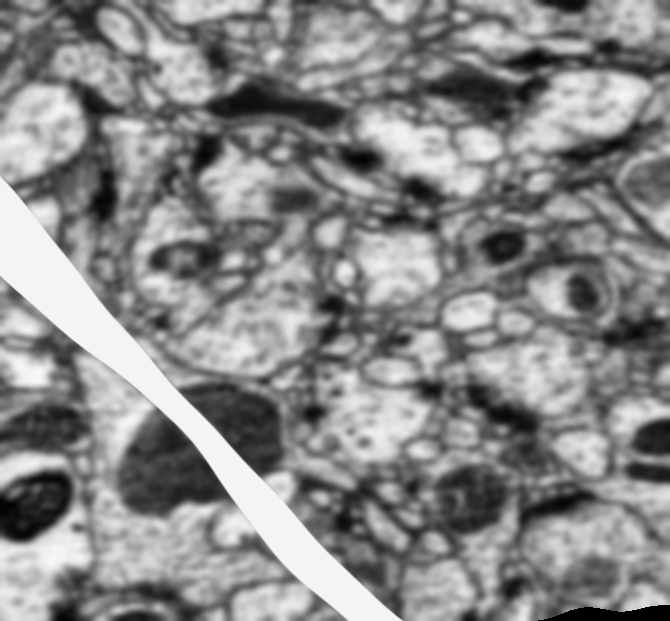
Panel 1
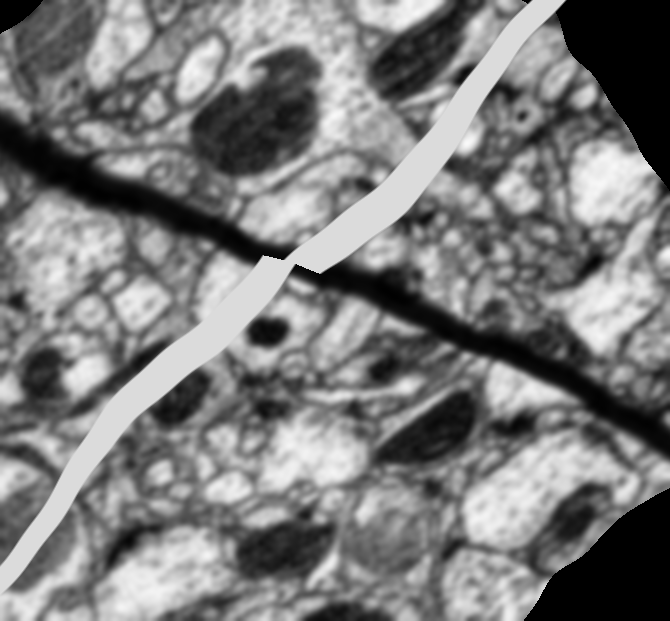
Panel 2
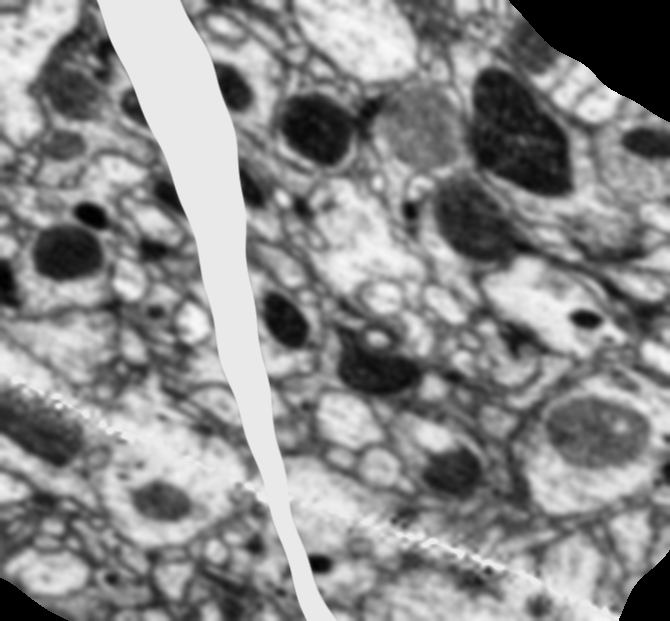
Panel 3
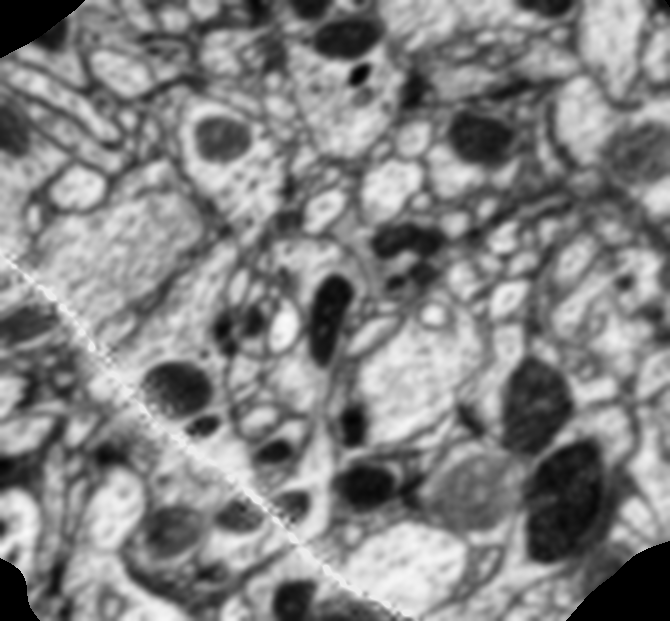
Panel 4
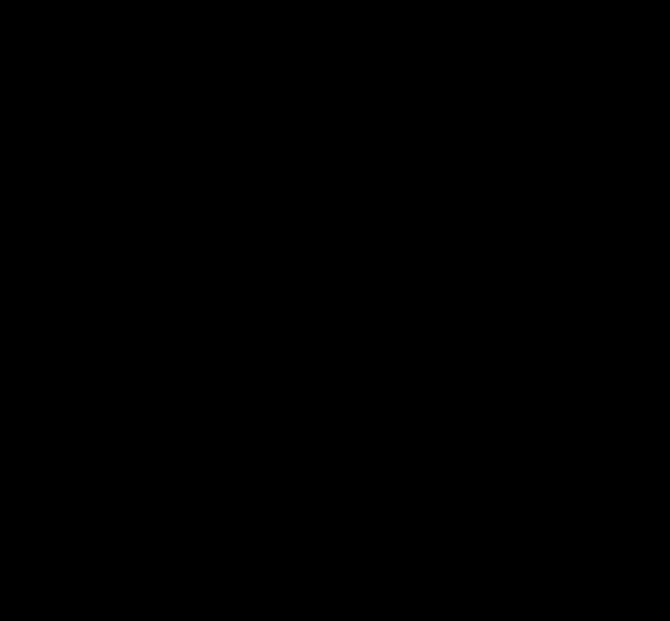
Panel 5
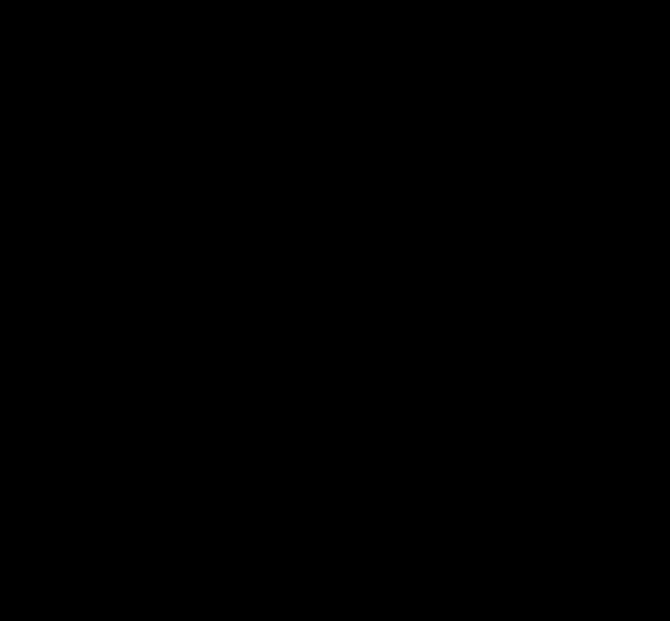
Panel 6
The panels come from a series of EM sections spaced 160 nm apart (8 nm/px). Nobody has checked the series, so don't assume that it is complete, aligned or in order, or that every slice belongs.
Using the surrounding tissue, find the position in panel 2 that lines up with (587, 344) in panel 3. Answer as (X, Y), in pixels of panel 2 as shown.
(112, 583)

